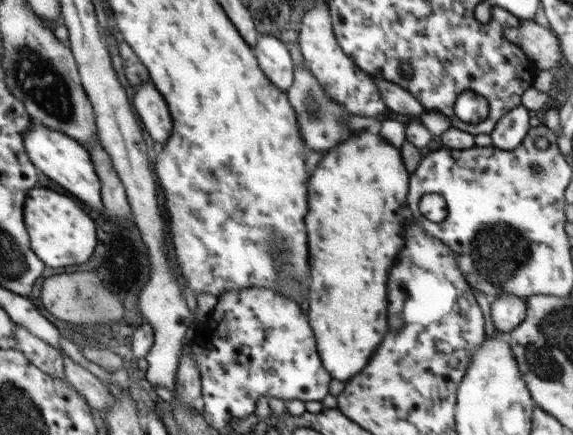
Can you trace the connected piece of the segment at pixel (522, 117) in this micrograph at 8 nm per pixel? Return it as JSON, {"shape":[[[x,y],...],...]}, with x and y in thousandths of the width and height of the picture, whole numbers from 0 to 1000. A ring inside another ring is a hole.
{"shape":[[[913,241],[894,248],[873,271],[857,303],[859,333],[874,345],[895,345],[913,326],[927,290],[923,253]]]}

